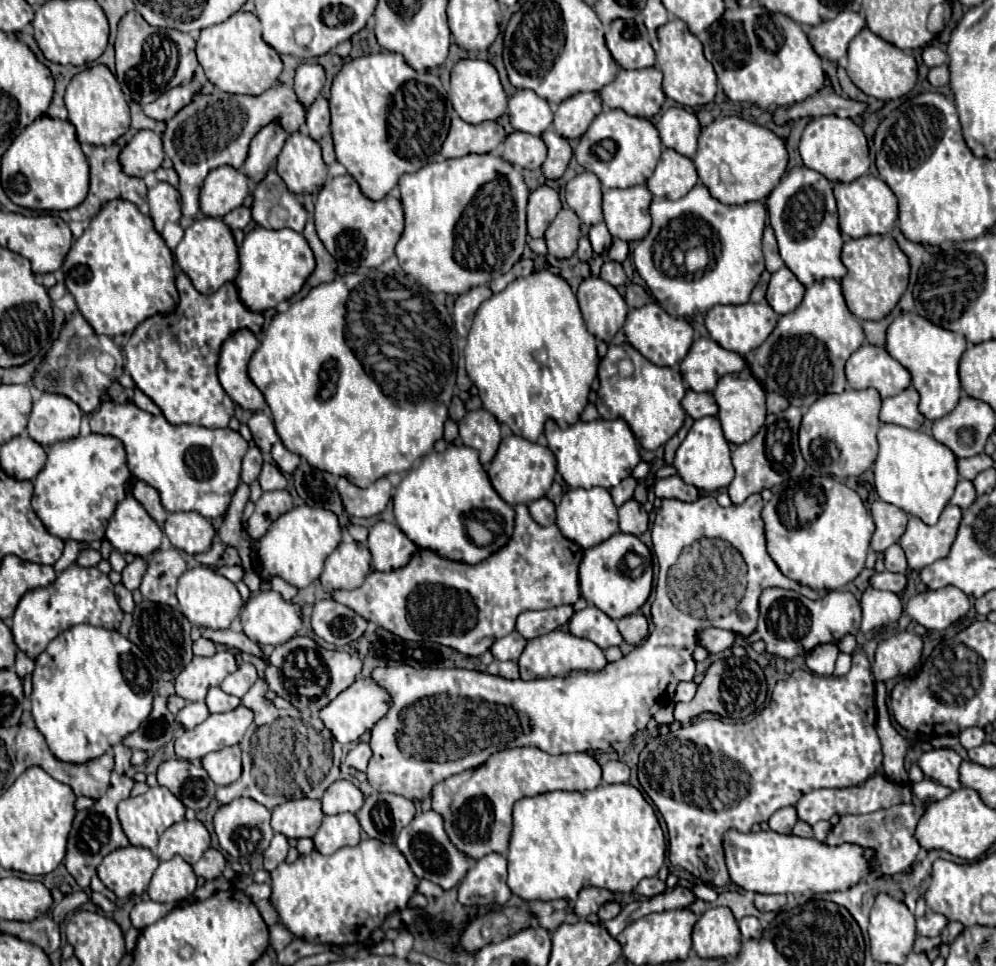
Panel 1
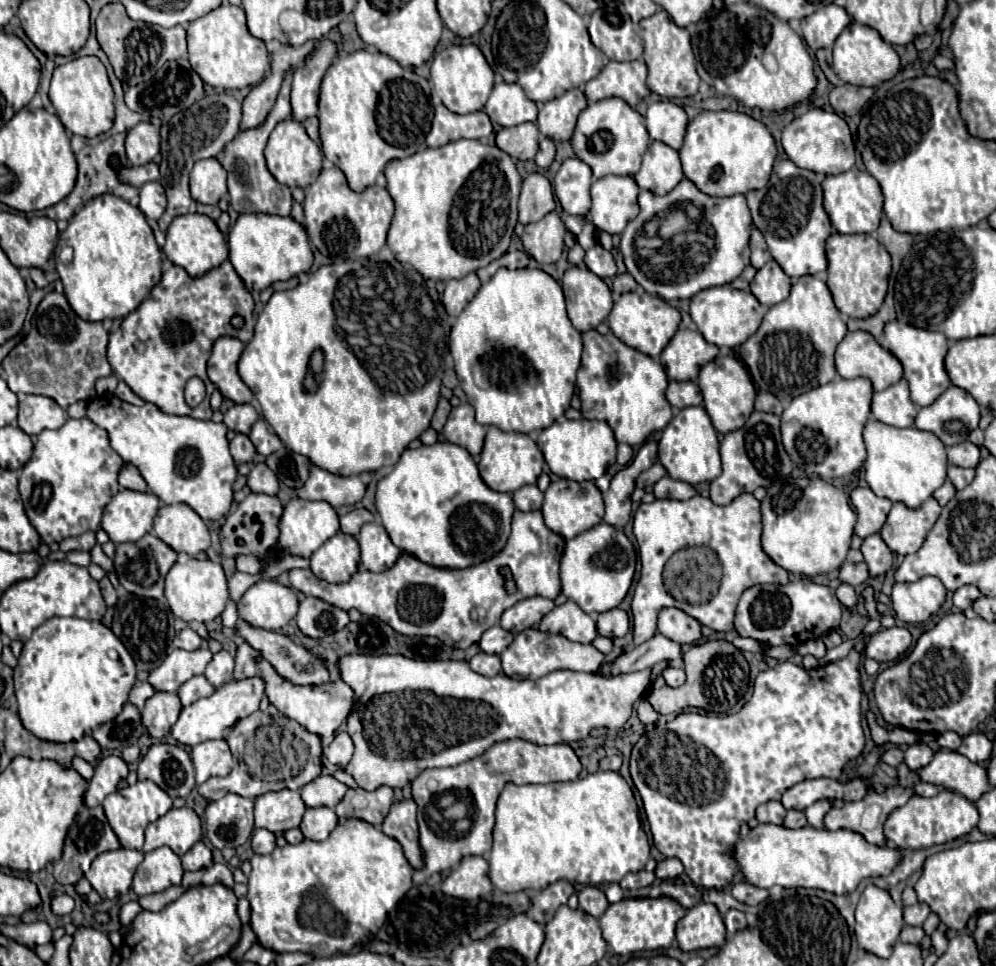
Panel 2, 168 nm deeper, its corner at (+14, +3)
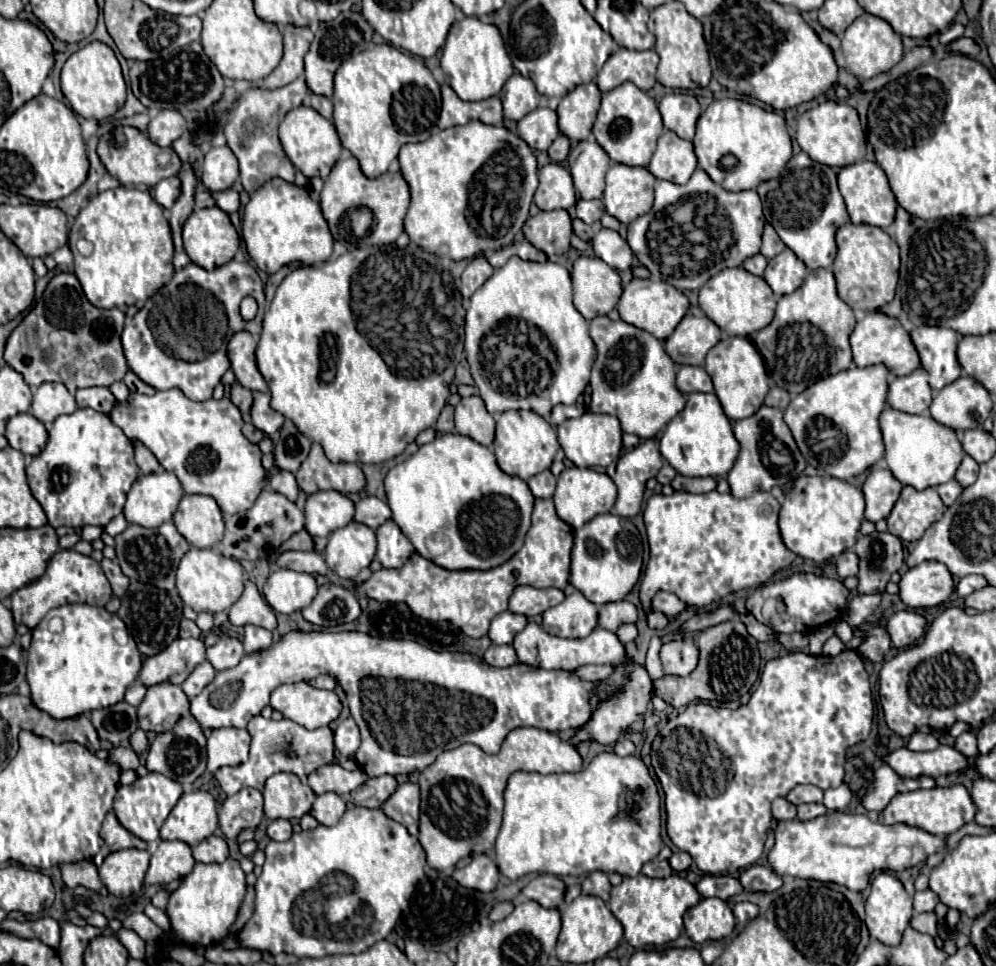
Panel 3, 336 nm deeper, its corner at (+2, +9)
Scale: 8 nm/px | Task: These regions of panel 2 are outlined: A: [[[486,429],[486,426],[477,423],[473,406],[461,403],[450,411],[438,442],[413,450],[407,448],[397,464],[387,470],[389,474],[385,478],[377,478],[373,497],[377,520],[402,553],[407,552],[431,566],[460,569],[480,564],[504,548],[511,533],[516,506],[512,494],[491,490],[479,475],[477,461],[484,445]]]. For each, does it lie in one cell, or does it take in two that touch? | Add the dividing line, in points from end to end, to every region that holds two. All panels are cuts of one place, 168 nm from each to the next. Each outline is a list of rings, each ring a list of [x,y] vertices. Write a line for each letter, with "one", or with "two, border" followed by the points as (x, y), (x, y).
A: two, border (440, 439), (460, 445), (476, 462)

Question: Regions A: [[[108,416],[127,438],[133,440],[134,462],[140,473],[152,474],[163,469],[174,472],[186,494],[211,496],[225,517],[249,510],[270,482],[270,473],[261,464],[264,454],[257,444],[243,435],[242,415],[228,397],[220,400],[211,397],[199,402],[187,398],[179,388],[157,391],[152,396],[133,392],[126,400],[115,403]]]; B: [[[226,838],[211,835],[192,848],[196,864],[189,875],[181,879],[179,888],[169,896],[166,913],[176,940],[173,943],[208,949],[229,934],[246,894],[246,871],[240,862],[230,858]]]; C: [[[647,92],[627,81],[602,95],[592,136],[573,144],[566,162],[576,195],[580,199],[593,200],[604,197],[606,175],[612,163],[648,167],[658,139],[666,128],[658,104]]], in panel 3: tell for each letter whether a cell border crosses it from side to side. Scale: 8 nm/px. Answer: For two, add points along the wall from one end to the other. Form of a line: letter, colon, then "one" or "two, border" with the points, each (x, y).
A: two, border (133, 440), (138, 439), (164, 468)
B: two, border (228, 857), (219, 862), (204, 863), (199, 861), (196, 863)
C: two, border (592, 135), (603, 149), (612, 162)

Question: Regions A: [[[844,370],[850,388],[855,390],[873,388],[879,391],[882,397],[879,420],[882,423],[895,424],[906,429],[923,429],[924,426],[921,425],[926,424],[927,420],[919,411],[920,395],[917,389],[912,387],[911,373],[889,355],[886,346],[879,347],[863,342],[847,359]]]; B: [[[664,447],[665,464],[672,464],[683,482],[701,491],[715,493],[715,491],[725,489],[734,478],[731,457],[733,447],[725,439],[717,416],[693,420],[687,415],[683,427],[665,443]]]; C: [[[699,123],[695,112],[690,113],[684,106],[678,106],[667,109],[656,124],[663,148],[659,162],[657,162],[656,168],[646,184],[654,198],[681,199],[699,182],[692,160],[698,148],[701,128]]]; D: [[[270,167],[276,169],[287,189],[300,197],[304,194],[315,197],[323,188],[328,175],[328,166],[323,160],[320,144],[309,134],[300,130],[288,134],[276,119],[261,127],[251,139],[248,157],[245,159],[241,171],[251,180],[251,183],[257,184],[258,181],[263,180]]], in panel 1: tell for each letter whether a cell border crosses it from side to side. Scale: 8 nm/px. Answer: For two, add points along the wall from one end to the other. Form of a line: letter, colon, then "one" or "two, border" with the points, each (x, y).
A: two, border (911, 386), (909, 385), (896, 394), (882, 398)
B: two, border (693, 420), (676, 448), (672, 464)
C: two, border (663, 147), (676, 150), (691, 159)
D: two, border (288, 134), (276, 156), (274, 166)

